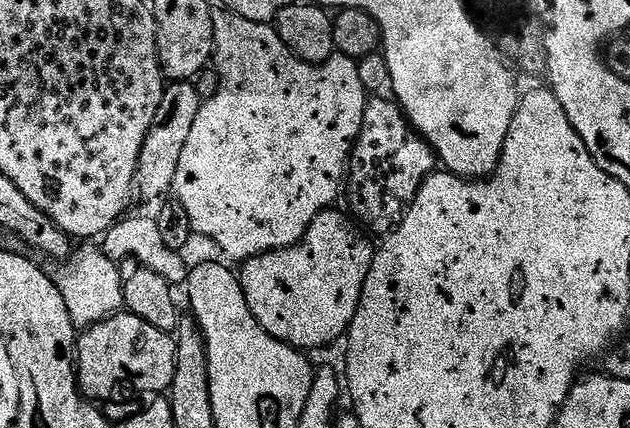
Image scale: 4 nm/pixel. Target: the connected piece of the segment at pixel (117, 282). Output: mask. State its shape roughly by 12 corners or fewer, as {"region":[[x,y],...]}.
{"region":[[83,243],[53,272],[82,331],[124,308],[119,265]]}

